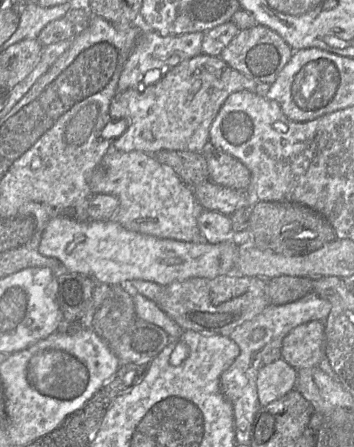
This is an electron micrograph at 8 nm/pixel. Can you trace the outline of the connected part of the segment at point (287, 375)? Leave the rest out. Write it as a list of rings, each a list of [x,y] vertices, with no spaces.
[[[282,358],[259,370],[256,387],[261,406],[284,397],[296,386],[297,371]]]

